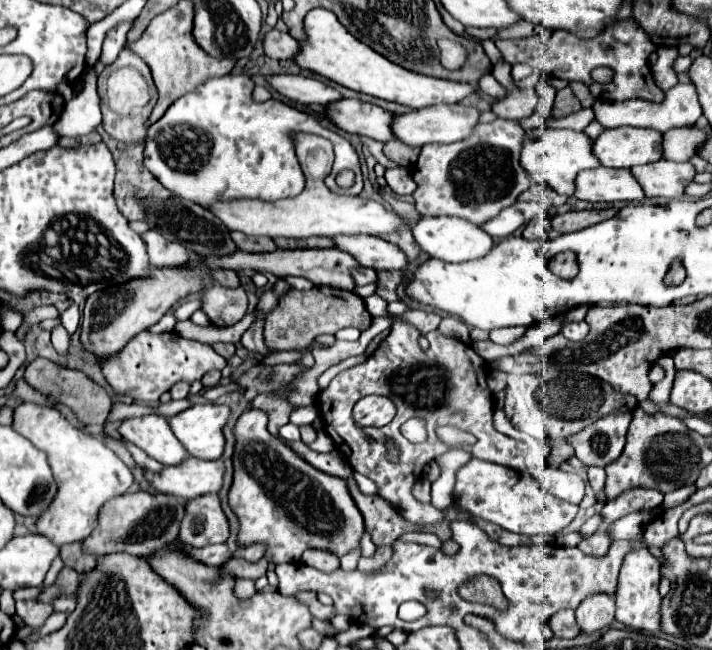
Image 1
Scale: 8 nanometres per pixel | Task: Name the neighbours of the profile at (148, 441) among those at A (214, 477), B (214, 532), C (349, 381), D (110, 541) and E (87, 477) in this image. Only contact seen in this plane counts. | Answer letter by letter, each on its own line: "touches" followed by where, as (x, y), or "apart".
A: touches (178, 464)
B: apart
C: apart
D: apart
E: apart

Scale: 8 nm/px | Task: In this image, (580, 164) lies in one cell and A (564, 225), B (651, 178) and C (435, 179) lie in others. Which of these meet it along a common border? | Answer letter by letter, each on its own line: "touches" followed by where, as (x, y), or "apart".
A: apart
B: apart
C: touches (520, 158)

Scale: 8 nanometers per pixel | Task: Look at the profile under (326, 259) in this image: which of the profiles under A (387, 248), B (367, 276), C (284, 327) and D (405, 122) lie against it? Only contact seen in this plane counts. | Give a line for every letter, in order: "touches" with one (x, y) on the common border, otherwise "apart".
A: touches (349, 253)
B: touches (353, 277)
C: touches (334, 287)
D: apart

